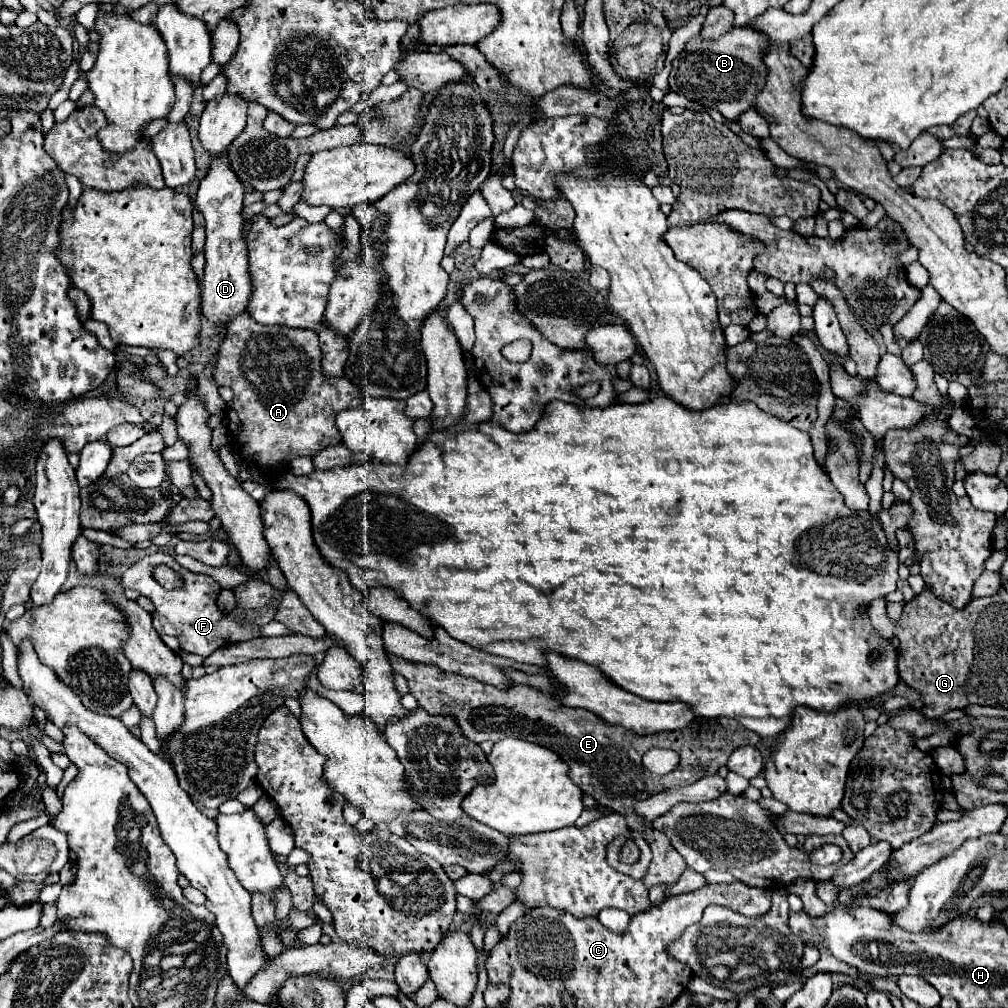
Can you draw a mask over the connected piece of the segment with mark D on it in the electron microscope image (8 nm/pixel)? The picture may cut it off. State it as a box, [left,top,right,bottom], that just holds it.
[195,153,251,325]

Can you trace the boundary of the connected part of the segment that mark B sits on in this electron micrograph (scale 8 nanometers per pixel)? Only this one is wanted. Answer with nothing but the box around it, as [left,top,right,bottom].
[669,27,769,121]

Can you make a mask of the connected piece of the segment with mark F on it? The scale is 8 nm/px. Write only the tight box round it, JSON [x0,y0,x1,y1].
[121,551,259,655]

